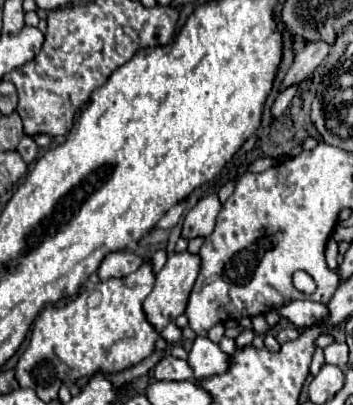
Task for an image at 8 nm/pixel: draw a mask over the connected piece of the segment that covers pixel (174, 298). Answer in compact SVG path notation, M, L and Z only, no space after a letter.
M184 251L184 253L170 255L166 265L162 267L162 271L156 275L154 289L144 301L144 313L146 313L148 323L158 331L158 341L154 345L158 351L164 351L168 347L168 341L162 337L162 329L170 321L174 321L178 315L184 313L188 297L190 297L190 291L192 291L192 287L196 283L196 277L198 277L198 271L200 271L200 257L198 255L190 255L188 251Z

